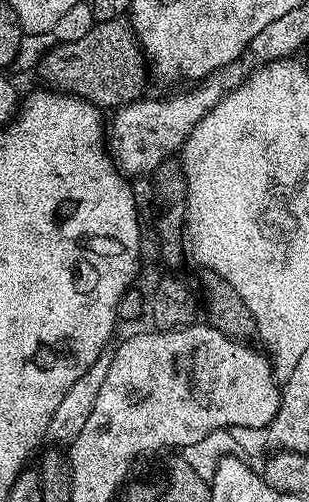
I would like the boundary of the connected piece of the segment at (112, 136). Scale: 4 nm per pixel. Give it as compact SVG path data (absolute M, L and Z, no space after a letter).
M234 63L217 70L200 83L194 84L190 93L177 93L170 101L145 101L138 99L122 105L112 114L113 122L107 125L107 148L122 174L146 173L152 175L174 155L185 148L191 131L210 111L220 103L227 93L241 84L247 76L244 64Z

